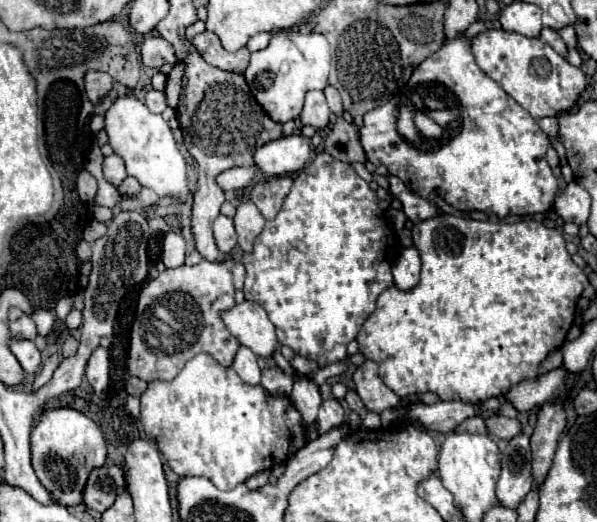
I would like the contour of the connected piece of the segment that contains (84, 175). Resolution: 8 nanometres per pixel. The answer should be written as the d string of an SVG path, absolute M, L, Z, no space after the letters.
M86 170L80 172L78 180L76 180L76 190L78 190L78 196L82 202L92 204L94 196L96 196L96 180L92 178L92 174L88 174Z

